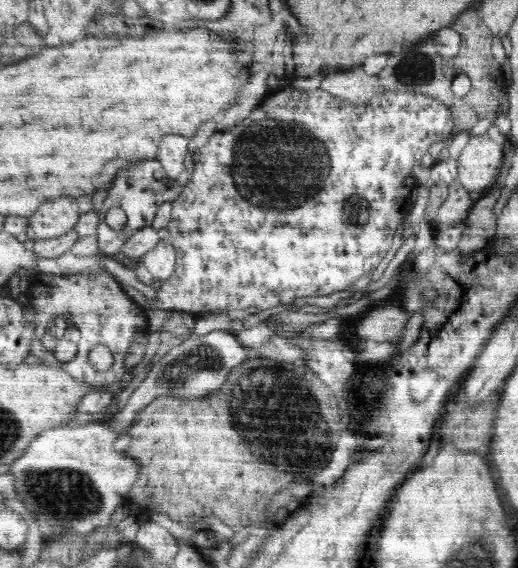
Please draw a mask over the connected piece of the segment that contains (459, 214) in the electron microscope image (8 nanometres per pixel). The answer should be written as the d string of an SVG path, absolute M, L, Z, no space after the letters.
M457 178L448 186L448 195L431 218L435 225L456 226L468 217L475 195L469 192Z

